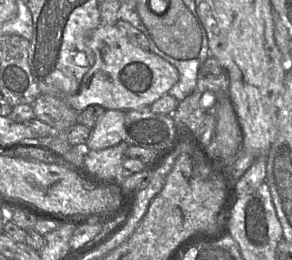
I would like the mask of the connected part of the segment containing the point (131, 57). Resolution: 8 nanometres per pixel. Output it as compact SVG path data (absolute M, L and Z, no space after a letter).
M101 23L90 34L87 47L93 52L94 62L82 77L78 91L66 98L66 103L77 112L90 105L122 111L149 107L178 82L179 73L175 66L130 43L116 25Z

